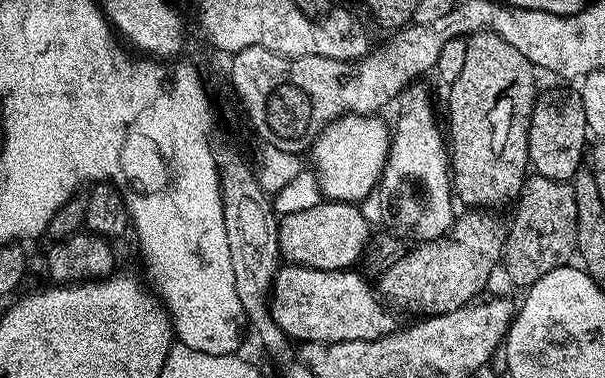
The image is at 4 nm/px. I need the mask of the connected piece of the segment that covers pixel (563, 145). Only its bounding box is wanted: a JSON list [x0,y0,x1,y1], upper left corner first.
[527,85,589,183]

